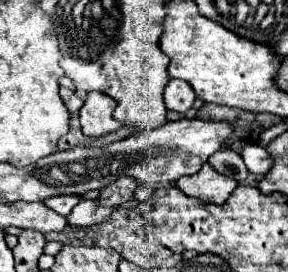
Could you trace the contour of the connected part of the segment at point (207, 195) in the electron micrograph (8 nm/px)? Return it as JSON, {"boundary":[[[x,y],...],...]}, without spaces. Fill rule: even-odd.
{"boundary":[[[203,164],[203,168],[193,176],[183,176],[177,180],[177,188],[187,196],[195,196],[201,202],[223,204],[225,198],[235,190],[238,182],[219,174],[211,164]]]}

